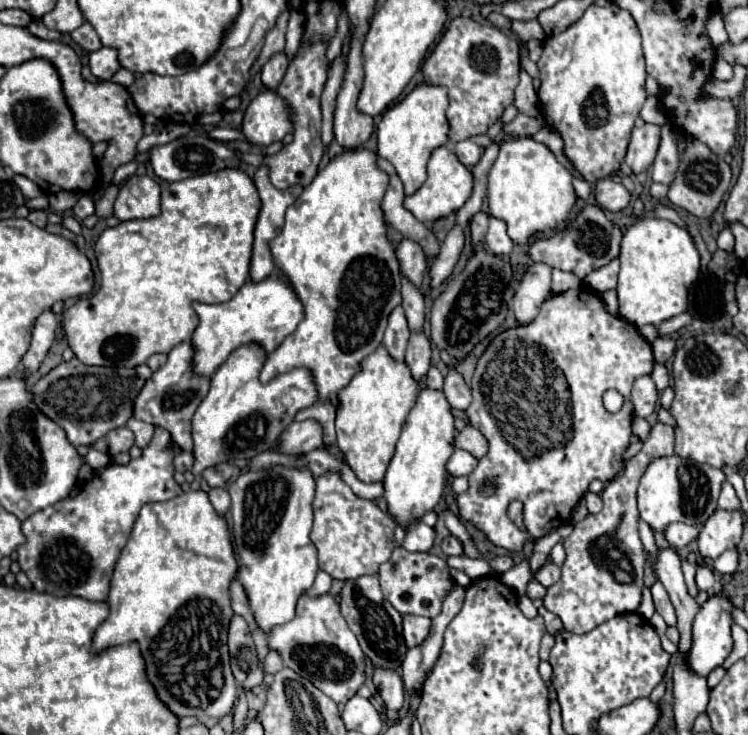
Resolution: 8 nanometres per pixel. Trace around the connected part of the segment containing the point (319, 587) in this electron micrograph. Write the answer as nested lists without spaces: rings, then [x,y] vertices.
[[[318,571],[314,585],[308,589],[308,597],[320,597],[320,595],[328,593],[330,583],[332,583],[332,577],[326,571]]]

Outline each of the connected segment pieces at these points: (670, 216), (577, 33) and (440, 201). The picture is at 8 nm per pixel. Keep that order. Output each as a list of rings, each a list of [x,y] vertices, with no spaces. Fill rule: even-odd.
[[[658,204],[655,207],[655,217],[670,220],[673,223],[676,223],[676,225],[680,225],[680,227],[684,227],[686,230],[688,230],[686,224],[680,218],[678,212],[674,208],[667,205]]]
[[[612,3],[610,7],[592,5],[584,15],[572,23],[566,31],[550,35],[544,39],[544,53],[538,61],[540,69],[540,109],[552,117],[552,129],[558,131],[564,139],[564,153],[574,163],[574,169],[588,181],[594,183],[600,177],[612,175],[620,169],[624,159],[630,131],[634,119],[648,97],[644,91],[646,67],[642,53],[642,39],[632,15]]]
[[[442,145],[438,149],[434,149],[430,161],[428,161],[428,179],[424,181],[424,185],[410,197],[404,199],[404,207],[422,223],[432,223],[438,221],[442,217],[448,217],[450,213],[458,211],[466,199],[472,195],[474,189],[474,175],[472,171],[462,165],[458,161],[458,157],[454,155],[452,147]]]

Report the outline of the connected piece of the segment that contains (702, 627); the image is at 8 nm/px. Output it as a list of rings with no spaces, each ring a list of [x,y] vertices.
[[[714,595],[710,597],[698,611],[698,615],[694,617],[692,623],[692,647],[686,655],[686,665],[692,673],[700,675],[700,677],[708,677],[708,673],[712,669],[716,669],[718,665],[722,665],[722,661],[728,657],[730,649],[732,649],[732,637],[730,637],[730,625],[732,625],[732,617],[728,613],[730,609],[730,601]]]

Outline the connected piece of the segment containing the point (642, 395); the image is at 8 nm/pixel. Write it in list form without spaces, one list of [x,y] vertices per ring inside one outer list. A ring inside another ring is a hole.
[[[650,375],[638,377],[632,387],[632,403],[634,403],[634,415],[636,417],[650,417],[656,411],[658,391]]]

